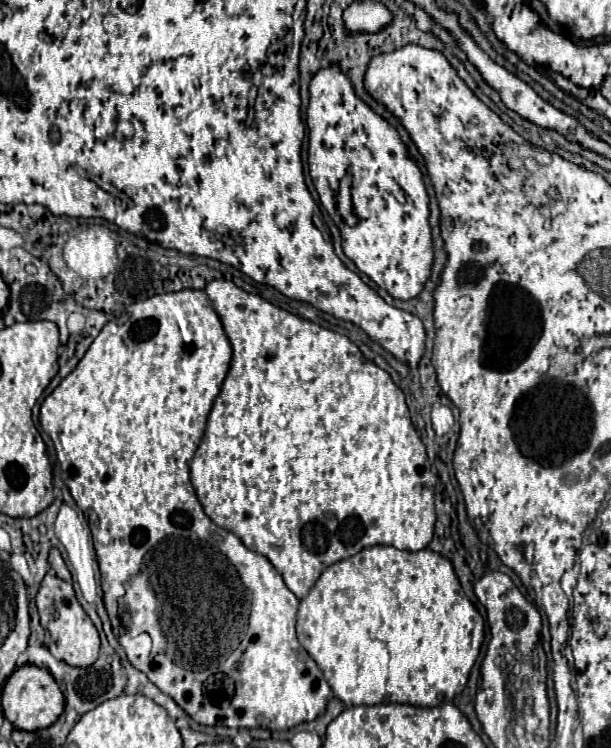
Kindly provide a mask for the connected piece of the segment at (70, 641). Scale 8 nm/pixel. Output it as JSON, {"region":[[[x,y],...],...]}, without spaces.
{"region":[[[50,570],[40,584],[36,604],[38,604],[38,612],[40,612],[41,626],[50,632],[50,639],[56,644],[56,647],[48,647],[51,654],[70,666],[78,666],[78,668],[92,666],[98,658],[100,638],[98,638],[98,630],[94,628],[92,620],[88,618],[88,614],[82,610],[80,602],[76,600],[72,584],[68,584],[66,580],[60,580]]]}

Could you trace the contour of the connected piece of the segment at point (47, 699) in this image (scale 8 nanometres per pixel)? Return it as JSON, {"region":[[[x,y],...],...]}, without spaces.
{"region":[[[20,666],[12,672],[12,676],[6,680],[6,686],[2,690],[2,708],[6,720],[12,722],[18,730],[44,730],[60,718],[64,712],[64,694],[52,674],[38,666]]]}

